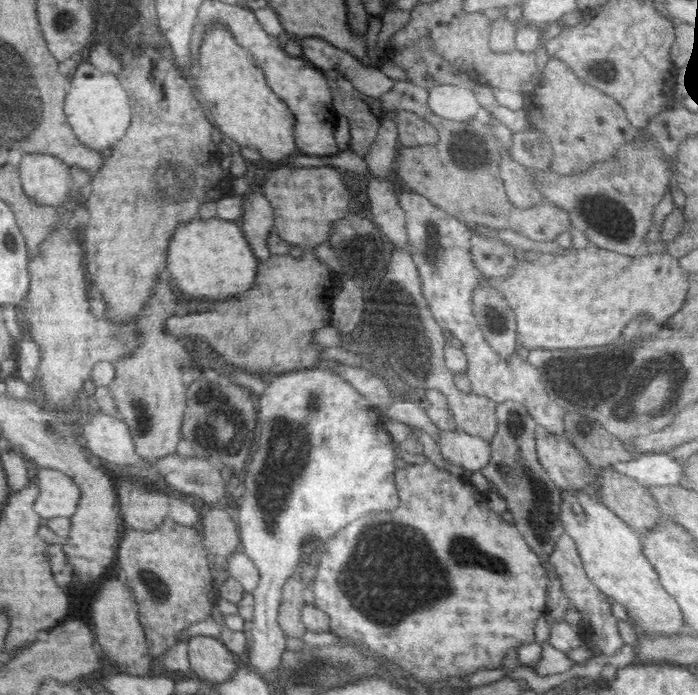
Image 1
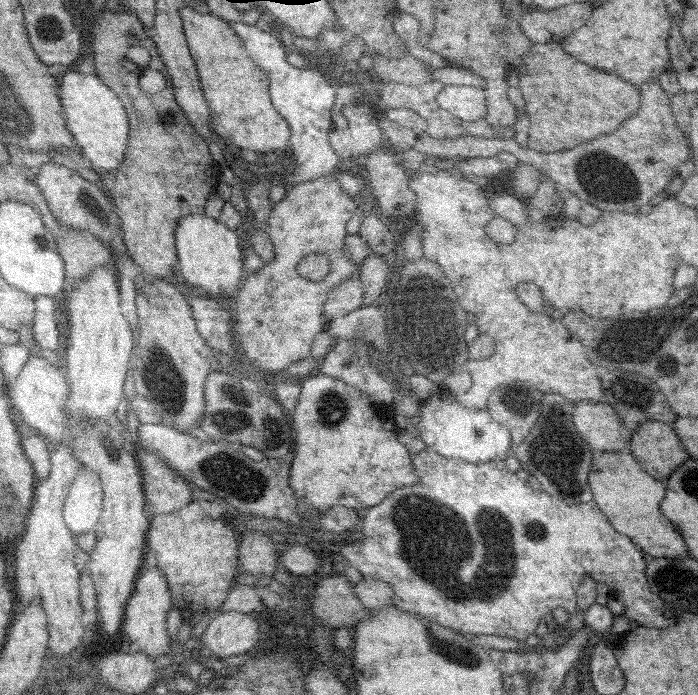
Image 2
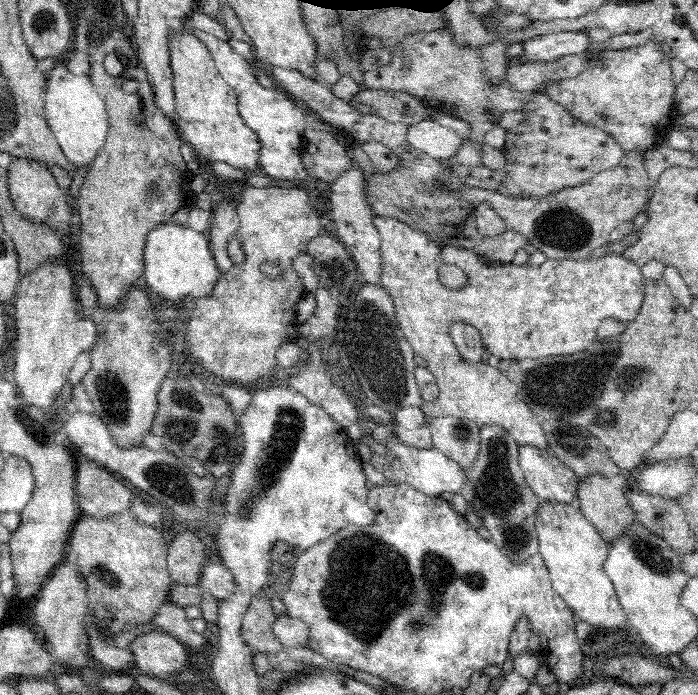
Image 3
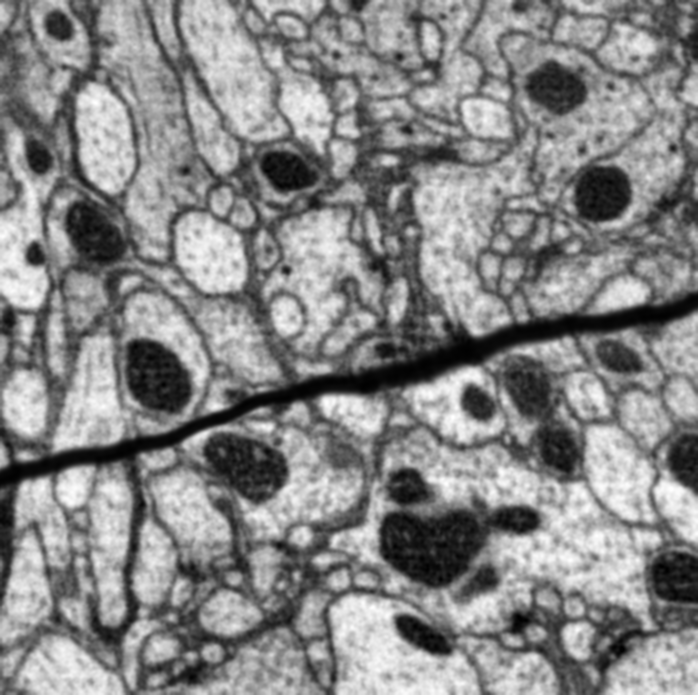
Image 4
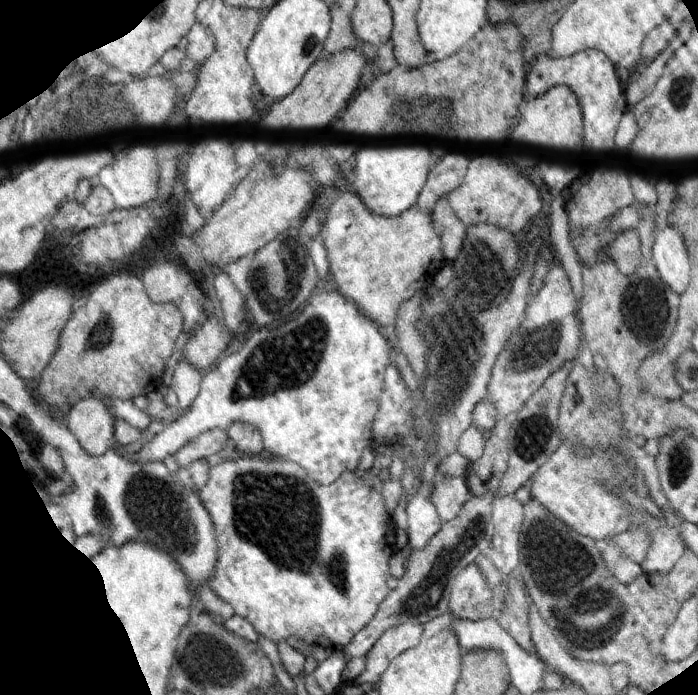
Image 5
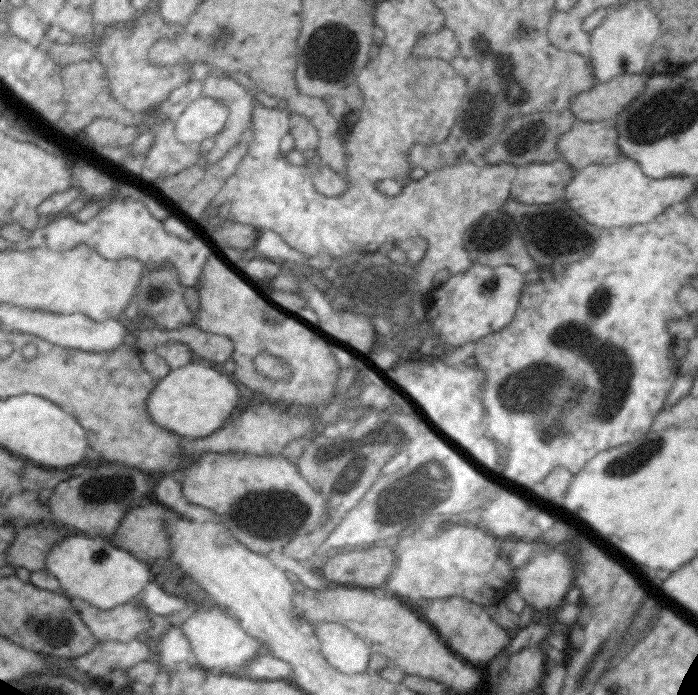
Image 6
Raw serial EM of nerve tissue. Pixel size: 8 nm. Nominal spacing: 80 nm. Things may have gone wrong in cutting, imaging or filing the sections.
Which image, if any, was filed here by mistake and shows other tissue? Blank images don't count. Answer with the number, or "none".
none

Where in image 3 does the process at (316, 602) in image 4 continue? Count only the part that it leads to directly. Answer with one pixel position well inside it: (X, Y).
(257, 628)

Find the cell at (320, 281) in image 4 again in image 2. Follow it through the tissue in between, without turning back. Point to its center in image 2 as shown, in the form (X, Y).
(278, 317)

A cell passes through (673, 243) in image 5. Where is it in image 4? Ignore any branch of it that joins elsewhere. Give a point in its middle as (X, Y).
(483, 118)

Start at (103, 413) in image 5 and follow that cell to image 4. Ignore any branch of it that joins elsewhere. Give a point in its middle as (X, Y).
(227, 614)

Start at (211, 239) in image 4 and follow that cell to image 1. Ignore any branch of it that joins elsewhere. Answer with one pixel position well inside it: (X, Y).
(211, 258)

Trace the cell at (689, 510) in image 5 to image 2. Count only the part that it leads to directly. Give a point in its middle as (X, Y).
(610, 176)

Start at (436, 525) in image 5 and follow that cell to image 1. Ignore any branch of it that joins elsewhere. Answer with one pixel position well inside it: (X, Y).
(467, 450)

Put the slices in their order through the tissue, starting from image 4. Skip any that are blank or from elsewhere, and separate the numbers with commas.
4, 6, 2, 3, 1, 5

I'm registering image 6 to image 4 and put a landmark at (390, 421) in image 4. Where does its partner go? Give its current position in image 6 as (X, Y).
(451, 374)

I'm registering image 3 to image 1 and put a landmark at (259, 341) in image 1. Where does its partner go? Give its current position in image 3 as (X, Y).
(232, 353)

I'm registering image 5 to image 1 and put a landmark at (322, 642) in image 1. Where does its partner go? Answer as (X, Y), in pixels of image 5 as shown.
(186, 495)

